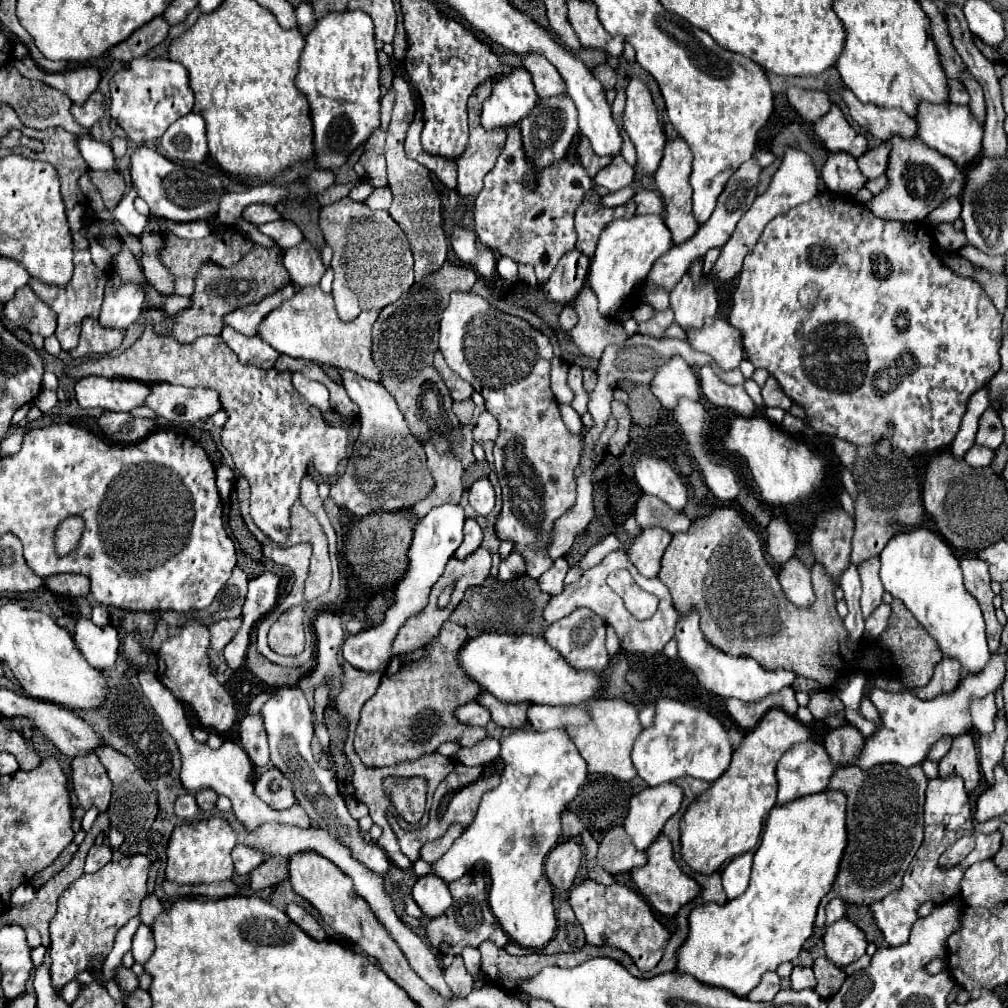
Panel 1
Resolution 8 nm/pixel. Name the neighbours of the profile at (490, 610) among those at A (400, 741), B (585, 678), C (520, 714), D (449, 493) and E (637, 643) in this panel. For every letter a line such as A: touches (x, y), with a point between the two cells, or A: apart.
A: touches (459, 624)
B: touches (514, 633)
C: apart
D: apart
E: touches (542, 612)

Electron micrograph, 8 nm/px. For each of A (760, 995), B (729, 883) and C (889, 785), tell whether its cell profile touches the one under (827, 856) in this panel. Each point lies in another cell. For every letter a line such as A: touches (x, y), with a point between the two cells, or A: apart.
A: touches (760, 980)
B: touches (749, 879)
C: touches (843, 851)

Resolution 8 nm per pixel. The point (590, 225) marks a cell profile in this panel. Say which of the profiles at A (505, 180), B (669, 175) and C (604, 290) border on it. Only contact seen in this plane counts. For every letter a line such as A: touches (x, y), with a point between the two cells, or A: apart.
A: touches (574, 218)
B: apart
C: touches (604, 229)

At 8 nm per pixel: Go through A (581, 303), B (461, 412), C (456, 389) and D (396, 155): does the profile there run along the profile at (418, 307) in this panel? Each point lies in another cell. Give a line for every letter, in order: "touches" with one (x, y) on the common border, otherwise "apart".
A: apart
B: touches (455, 415)
C: touches (442, 377)
D: touches (433, 271)

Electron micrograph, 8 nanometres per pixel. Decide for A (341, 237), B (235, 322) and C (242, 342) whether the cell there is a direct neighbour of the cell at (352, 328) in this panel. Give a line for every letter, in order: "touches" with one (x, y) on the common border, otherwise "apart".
A: touches (354, 316)
B: touches (271, 309)
C: touches (268, 344)

